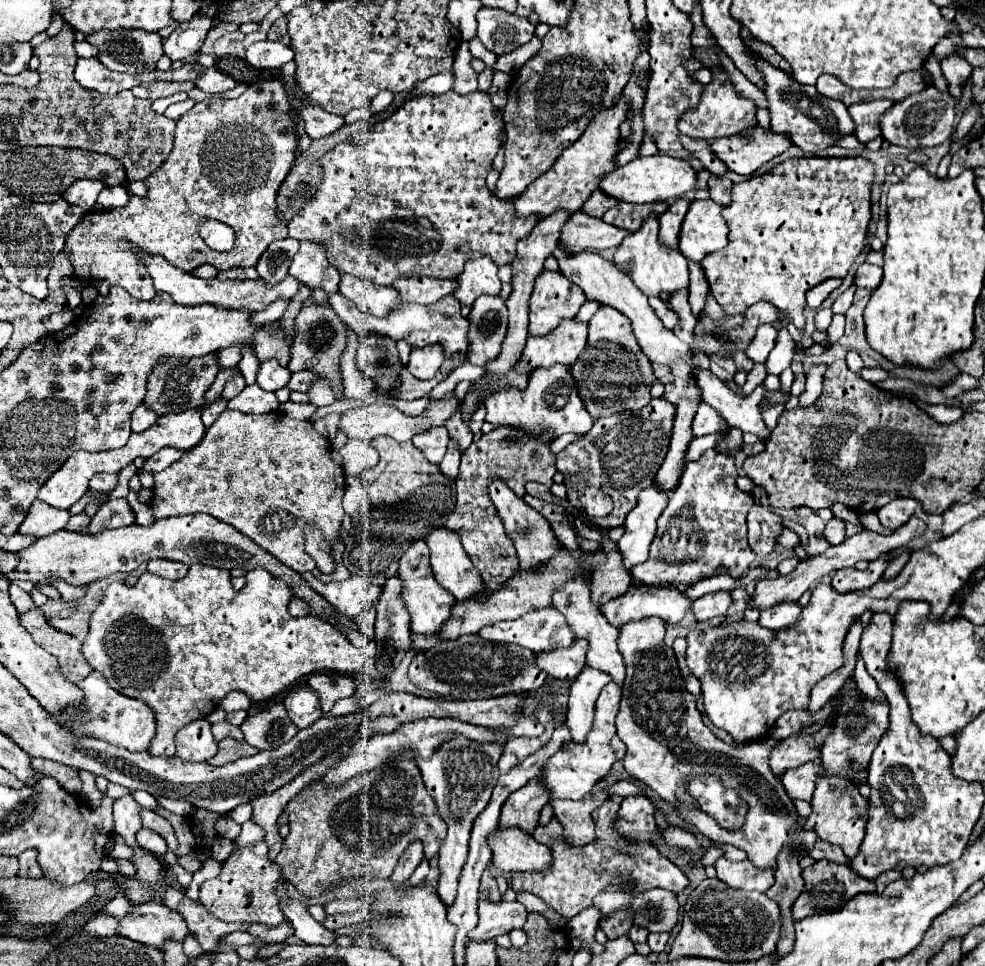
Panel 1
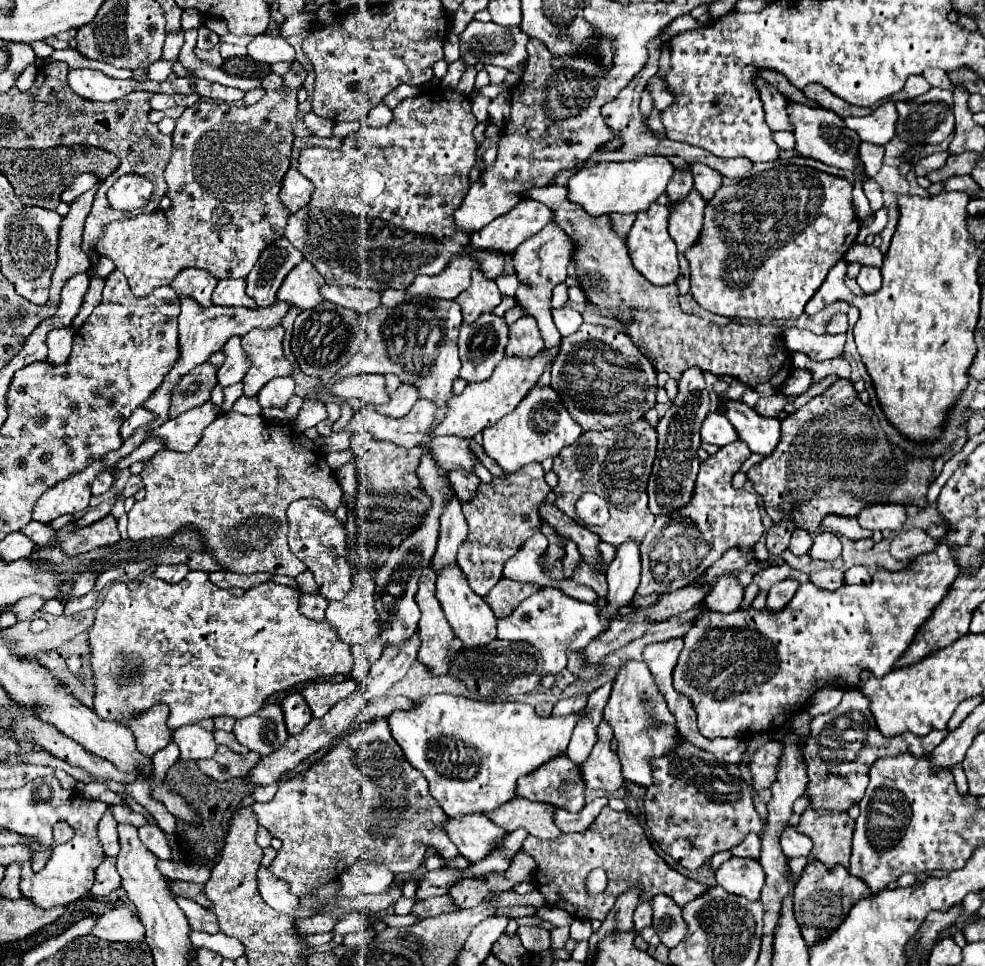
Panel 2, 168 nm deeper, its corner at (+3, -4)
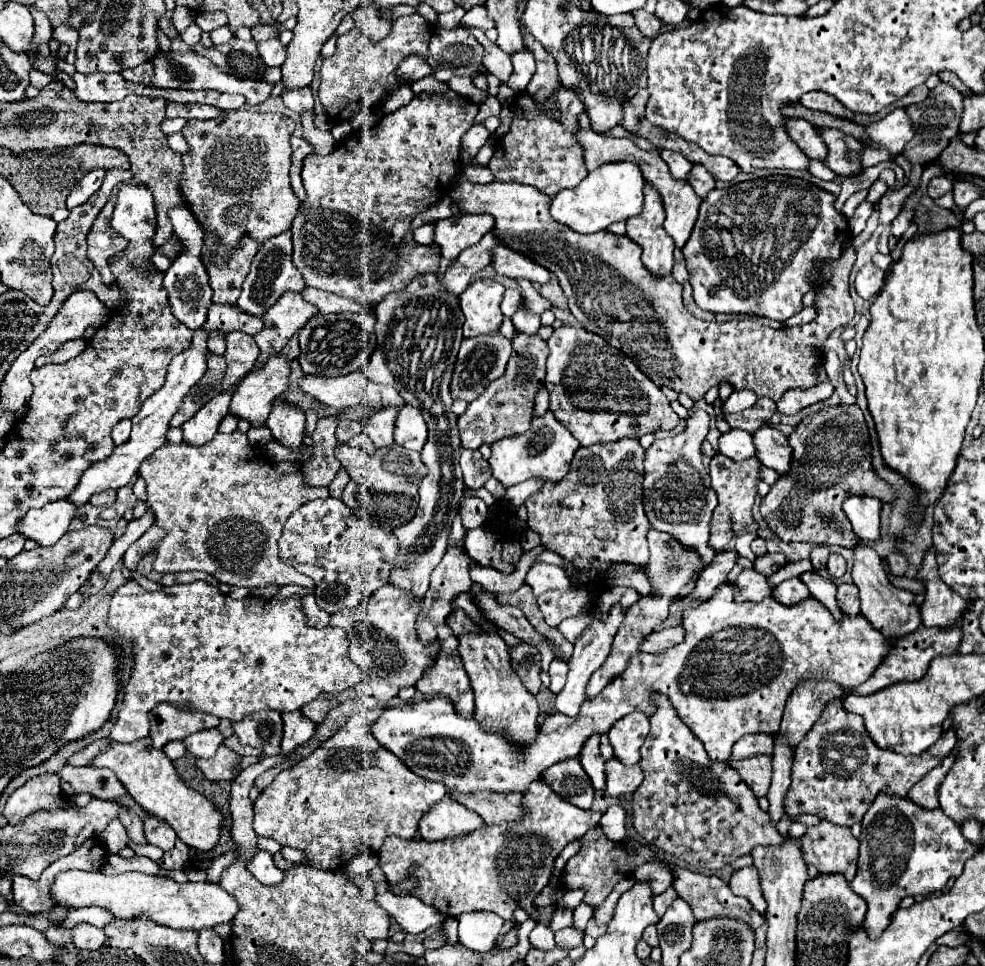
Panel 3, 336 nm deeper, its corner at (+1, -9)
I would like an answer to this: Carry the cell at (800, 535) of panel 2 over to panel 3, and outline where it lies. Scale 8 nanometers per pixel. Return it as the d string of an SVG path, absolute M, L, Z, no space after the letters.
M814 547L812 553L810 553L812 567L814 567L816 571L824 569L824 567L826 567L826 559L828 559L828 555L830 555L830 549L828 549L828 547Z

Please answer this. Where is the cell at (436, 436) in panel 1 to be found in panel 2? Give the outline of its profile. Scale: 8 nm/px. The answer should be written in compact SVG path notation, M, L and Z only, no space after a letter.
M438 436L432 442L432 450L436 454L440 468L444 468L448 472L452 472L452 470L474 472L474 466L478 462L468 440L458 438L458 436Z

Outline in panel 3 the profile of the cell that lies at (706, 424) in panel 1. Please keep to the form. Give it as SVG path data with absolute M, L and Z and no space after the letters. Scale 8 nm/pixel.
M730 429L728 433L722 433L718 439L718 451L734 461L742 461L754 455L754 443L752 435L742 429Z

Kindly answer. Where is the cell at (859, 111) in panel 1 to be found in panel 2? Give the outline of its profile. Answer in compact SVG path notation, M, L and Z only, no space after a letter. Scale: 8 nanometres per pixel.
M884 102L870 116L848 116L844 122L850 130L858 132L862 142L884 146L896 136L896 120L898 112L894 102Z

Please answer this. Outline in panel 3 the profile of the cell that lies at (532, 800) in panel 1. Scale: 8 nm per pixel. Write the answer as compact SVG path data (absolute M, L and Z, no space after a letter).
M576 757L548 767L542 773L542 781L548 783L564 801L580 809L590 809L594 799L594 787Z

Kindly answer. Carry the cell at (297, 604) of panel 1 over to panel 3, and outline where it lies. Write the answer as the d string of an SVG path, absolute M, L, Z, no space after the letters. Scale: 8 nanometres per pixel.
M306 595L306 597L302 597L302 603L304 603L304 609L306 609L308 623L310 623L312 627L326 627L326 625L328 625L330 615L328 615L324 609L320 609L320 607L316 605L314 595Z

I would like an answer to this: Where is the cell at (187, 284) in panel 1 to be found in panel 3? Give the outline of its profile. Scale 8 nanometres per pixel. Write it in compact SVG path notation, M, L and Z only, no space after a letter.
M196 329L192 331L192 341L190 347L186 351L180 351L168 365L168 375L166 375L166 383L154 391L140 407L140 411L132 417L132 435L126 443L114 447L112 455L108 459L104 459L102 463L96 463L94 467L90 467L90 471L86 471L86 475L82 475L78 487L74 489L74 493L70 493L70 501L74 501L76 505L84 505L90 495L106 491L106 489L118 489L130 483L130 479L138 473L142 461L154 453L158 447L162 447L166 443L166 433L170 429L170 419L172 415L178 411L178 407L182 405L186 393L192 389L192 385L196 385L202 375L206 373L206 361L208 361L208 339L220 335L220 331L206 331L206 329Z

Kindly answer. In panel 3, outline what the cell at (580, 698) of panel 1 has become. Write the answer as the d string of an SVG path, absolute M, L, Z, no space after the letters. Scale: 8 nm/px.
M592 735L588 737L588 741L584 743L582 751L580 751L580 763L584 767L584 771L588 773L588 777L592 779L594 789L602 791L606 775L604 775L604 757L600 755L600 735Z

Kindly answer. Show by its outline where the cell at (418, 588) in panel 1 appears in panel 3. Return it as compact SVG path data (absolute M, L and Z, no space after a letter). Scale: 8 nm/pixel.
M444 623L442 631L440 631L440 649L438 653L434 655L434 661L432 665L424 671L422 679L416 683L416 689L424 695L424 697L448 697L454 707L458 707L458 711L462 711L462 715L474 715L474 691L472 691L472 685L470 685L470 677L466 675L464 671L464 665L462 665L462 659L458 655L458 639L456 635L452 633L452 629Z

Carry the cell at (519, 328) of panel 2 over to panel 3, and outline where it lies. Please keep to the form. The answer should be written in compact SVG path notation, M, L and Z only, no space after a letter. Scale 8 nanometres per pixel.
M514 333L512 339L512 355L506 365L506 373L494 381L486 391L468 405L468 409L458 417L458 429L462 435L462 445L470 449L478 449L482 443L492 445L498 439L516 435L530 427L532 411L534 411L534 395L544 383L546 377L546 359L548 359L548 345L540 335L526 335Z

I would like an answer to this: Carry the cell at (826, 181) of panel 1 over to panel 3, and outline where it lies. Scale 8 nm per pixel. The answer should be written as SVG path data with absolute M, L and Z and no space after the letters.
M770 175L770 177L762 177L762 179L754 179L754 181L734 183L726 189L712 189L708 199L702 201L700 215L698 215L698 221L694 225L694 231L692 231L688 243L682 249L686 265L688 265L690 285L694 289L696 305L700 309L712 311L712 313L746 313L746 315L758 315L758 317L766 317L766 319L780 321L780 323L784 323L786 319L790 319L792 315L802 311L802 297L818 285L816 263L830 263L830 261L838 259L842 249L844 249L844 243L850 239L848 219L834 207L834 203L836 203L836 195L820 189L818 185L814 185L810 181L794 179L794 177L786 177L786 175Z

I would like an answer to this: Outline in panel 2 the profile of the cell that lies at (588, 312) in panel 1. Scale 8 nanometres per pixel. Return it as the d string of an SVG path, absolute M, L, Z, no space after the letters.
M564 304L562 308L552 308L552 318L556 322L556 328L562 336L570 336L574 334L580 324L582 324L582 316L578 310L574 310L570 304Z

